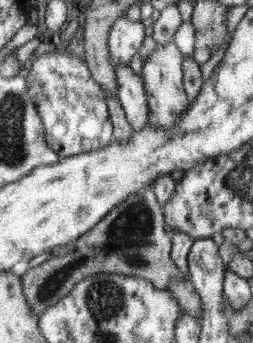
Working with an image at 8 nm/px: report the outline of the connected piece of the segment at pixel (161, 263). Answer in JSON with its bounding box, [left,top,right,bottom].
[21,187,190,318]

